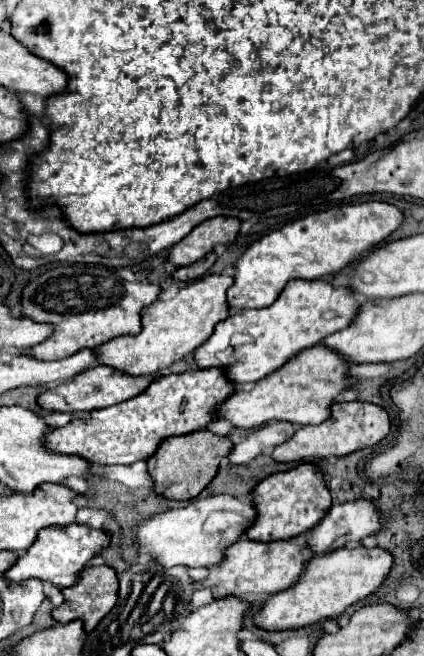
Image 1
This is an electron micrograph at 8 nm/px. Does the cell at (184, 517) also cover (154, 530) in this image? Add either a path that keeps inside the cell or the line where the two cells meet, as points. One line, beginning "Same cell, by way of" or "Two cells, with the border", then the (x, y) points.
Same cell, by way of (169, 526)

